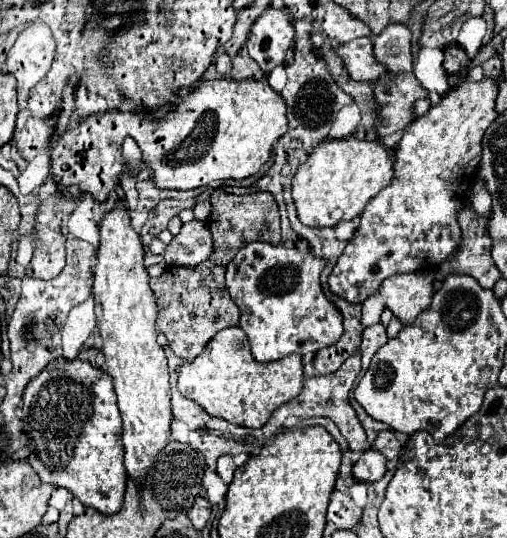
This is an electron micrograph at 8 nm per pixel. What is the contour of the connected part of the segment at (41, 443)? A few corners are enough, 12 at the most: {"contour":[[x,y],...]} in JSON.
{"contour":[[56,360],[26,386],[28,462],[116,514],[126,470],[112,380]]}

